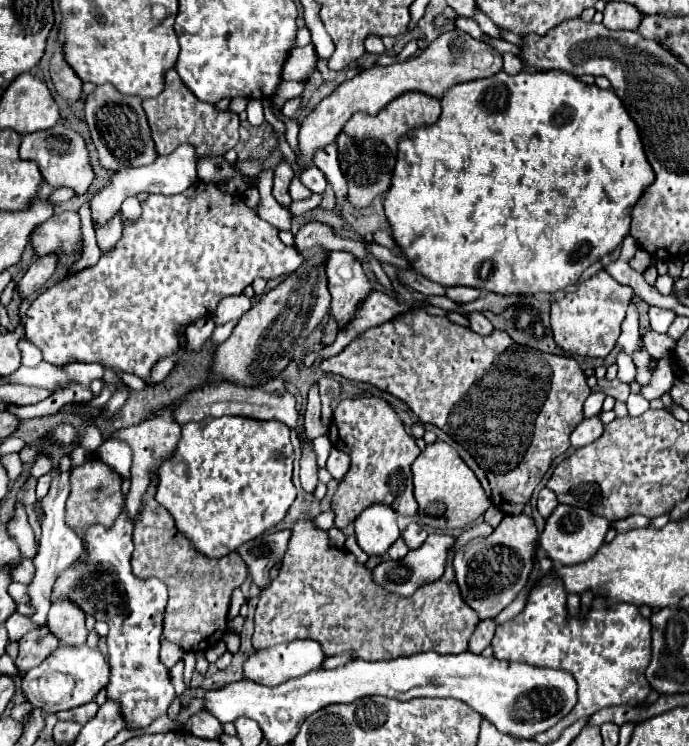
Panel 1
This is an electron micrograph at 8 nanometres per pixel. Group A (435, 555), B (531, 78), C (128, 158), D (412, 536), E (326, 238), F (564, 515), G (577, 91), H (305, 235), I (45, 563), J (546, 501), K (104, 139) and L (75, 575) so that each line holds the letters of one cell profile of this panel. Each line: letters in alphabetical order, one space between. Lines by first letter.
A
B G
C K
D
E H
F
I
J
L

